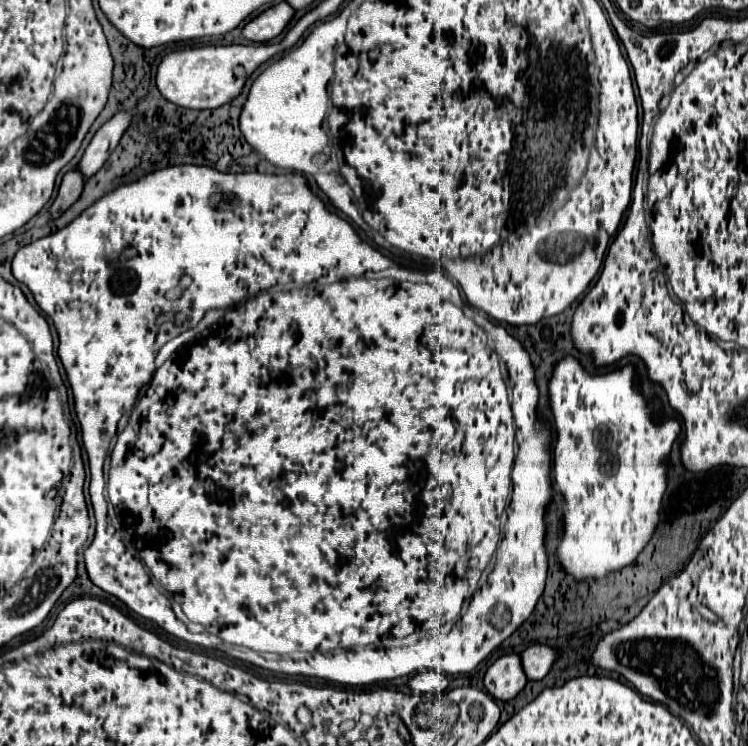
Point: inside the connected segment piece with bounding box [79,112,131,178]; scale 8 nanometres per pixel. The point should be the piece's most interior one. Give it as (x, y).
(107, 137)

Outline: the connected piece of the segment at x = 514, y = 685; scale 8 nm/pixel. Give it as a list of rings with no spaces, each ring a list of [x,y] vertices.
[[[505,654],[487,670],[483,680],[487,692],[497,700],[513,700],[527,684],[519,654]]]

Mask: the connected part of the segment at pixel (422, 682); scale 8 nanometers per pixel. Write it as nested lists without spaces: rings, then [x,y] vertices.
[[[437,670],[419,672],[409,680],[409,688],[415,694],[429,694],[429,692],[439,694],[439,692],[445,692],[447,686],[449,686],[449,680],[443,674],[439,674]]]

